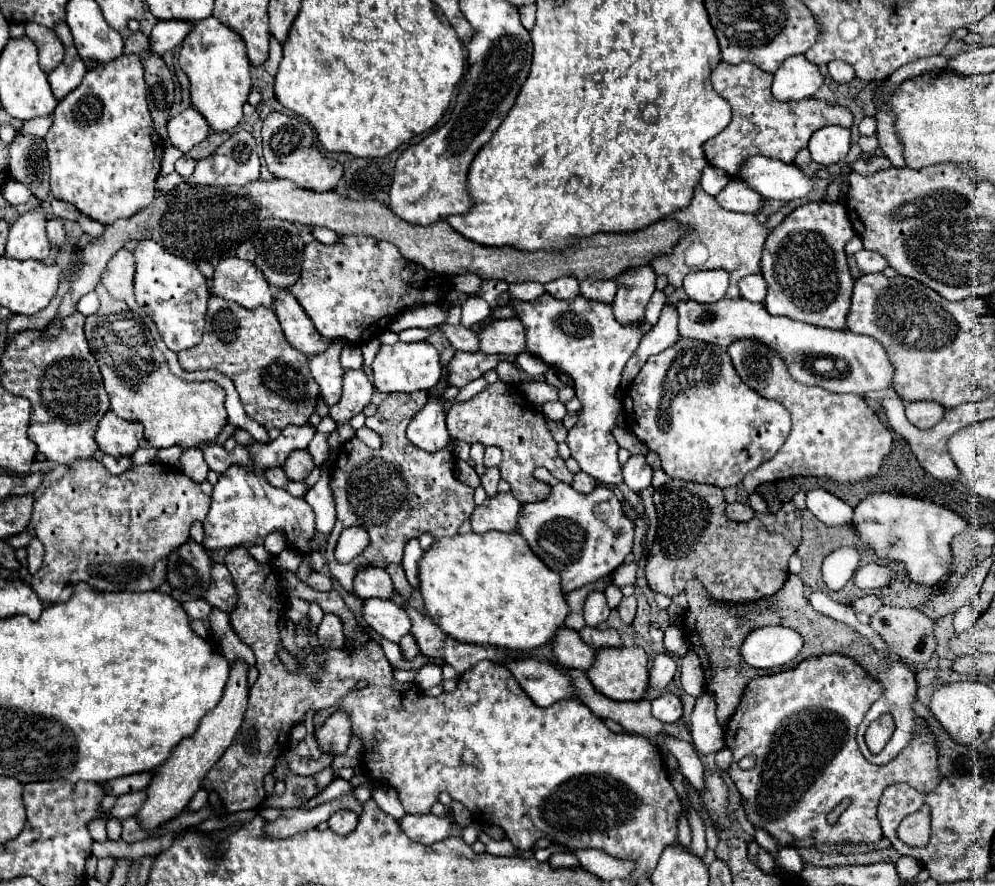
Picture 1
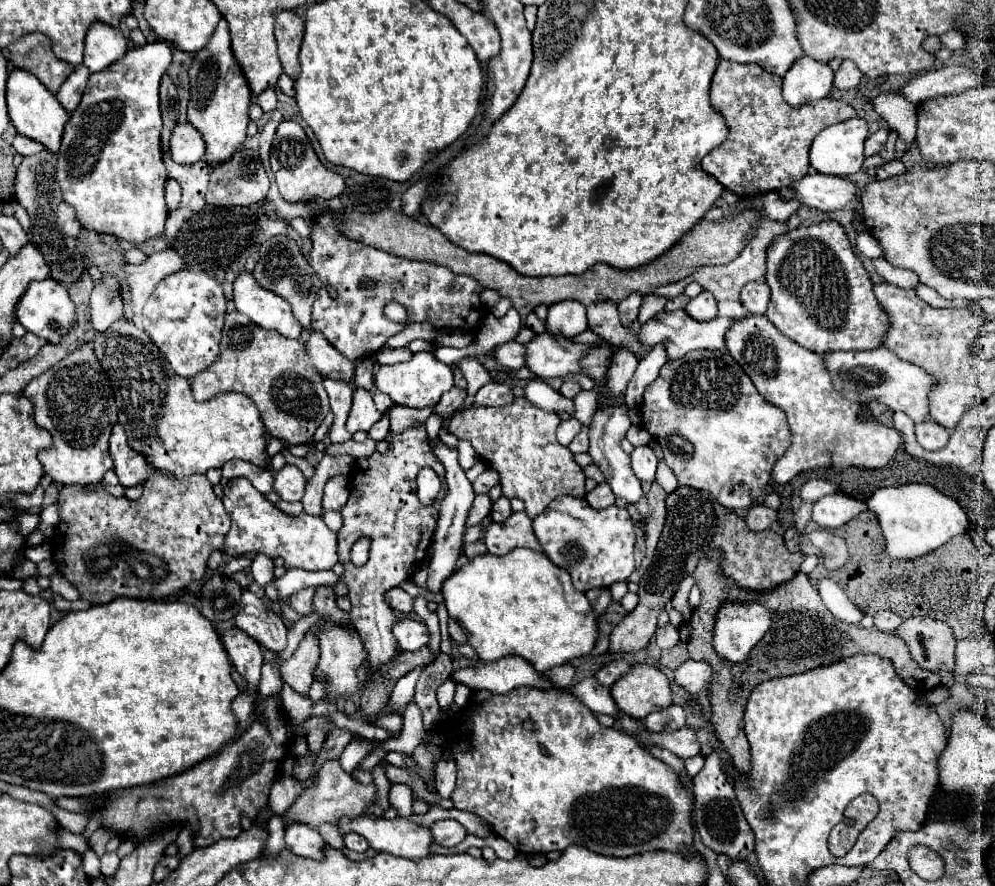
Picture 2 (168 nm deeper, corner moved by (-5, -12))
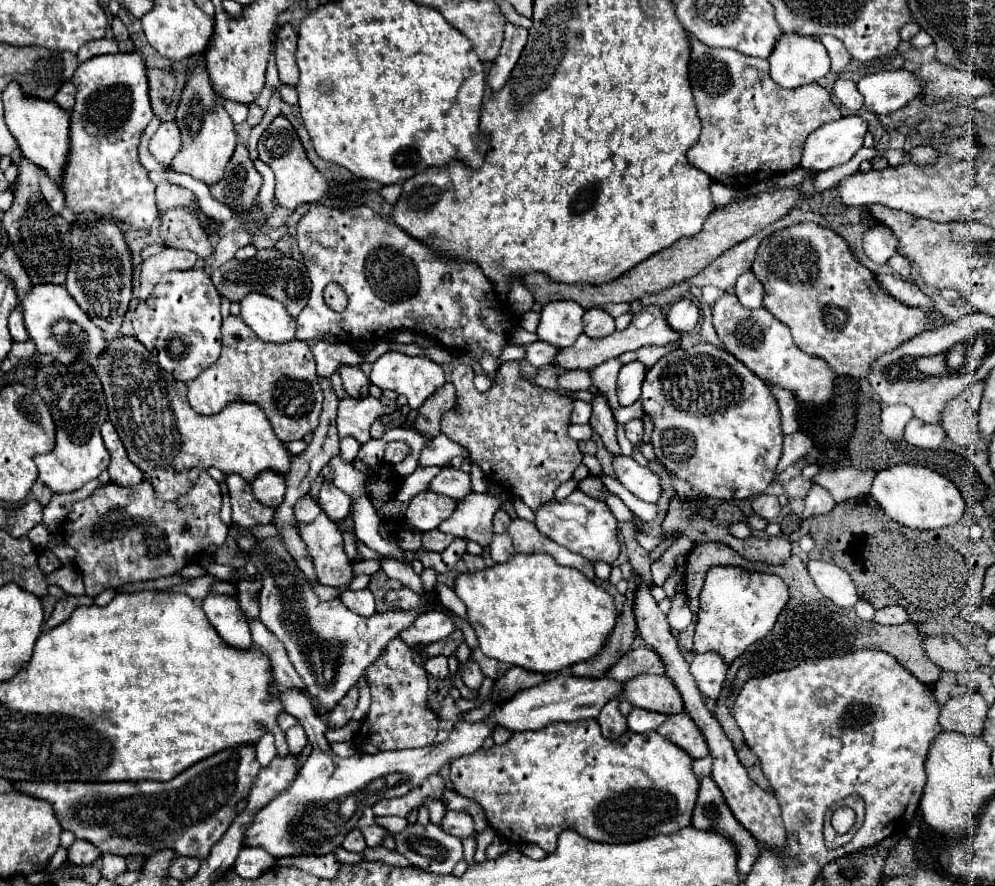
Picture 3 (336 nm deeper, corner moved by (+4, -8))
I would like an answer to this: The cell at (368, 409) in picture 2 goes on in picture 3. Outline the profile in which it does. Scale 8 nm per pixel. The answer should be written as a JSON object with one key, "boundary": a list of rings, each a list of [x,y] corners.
{"boundary":[[[372,396],[368,398],[344,398],[338,406],[338,418],[336,428],[338,436],[346,438],[352,436],[360,444],[366,444],[370,440],[370,426],[376,418],[394,412],[396,404],[384,404],[382,400],[376,400]]]}

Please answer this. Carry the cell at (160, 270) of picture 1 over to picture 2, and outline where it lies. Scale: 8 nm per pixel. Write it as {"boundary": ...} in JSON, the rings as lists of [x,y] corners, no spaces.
{"boundary":[[[179,270],[155,286],[143,308],[141,324],[155,346],[165,354],[175,374],[193,378],[217,358],[225,302],[219,280],[201,270]]]}

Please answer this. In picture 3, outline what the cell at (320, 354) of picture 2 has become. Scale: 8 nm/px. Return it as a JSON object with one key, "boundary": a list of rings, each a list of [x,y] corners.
{"boundary":[[[340,366],[338,368],[342,374],[342,382],[346,392],[352,398],[360,398],[360,396],[368,396],[368,388],[370,388],[370,378],[360,370],[360,366]]]}

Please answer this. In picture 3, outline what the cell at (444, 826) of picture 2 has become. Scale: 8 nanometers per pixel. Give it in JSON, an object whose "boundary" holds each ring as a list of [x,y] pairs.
{"boundary":[[[448,810],[442,820],[442,830],[446,830],[452,836],[458,836],[458,838],[474,836],[474,820],[468,812]]]}

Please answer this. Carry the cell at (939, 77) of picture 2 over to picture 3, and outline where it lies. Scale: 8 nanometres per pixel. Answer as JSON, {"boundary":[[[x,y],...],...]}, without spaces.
{"boundary":[[[890,70],[858,78],[856,88],[870,112],[890,114],[914,100],[920,94],[922,82],[908,70]]]}

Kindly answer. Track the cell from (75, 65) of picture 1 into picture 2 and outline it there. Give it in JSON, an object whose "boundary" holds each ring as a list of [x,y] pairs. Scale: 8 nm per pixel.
{"boundary":[[[79,64],[75,66],[75,70],[67,76],[67,80],[61,84],[59,92],[57,92],[57,100],[63,104],[63,108],[67,112],[73,112],[77,108],[77,104],[81,102],[81,96],[83,96],[83,90],[87,86],[87,80],[89,80],[89,70],[87,66]]]}

